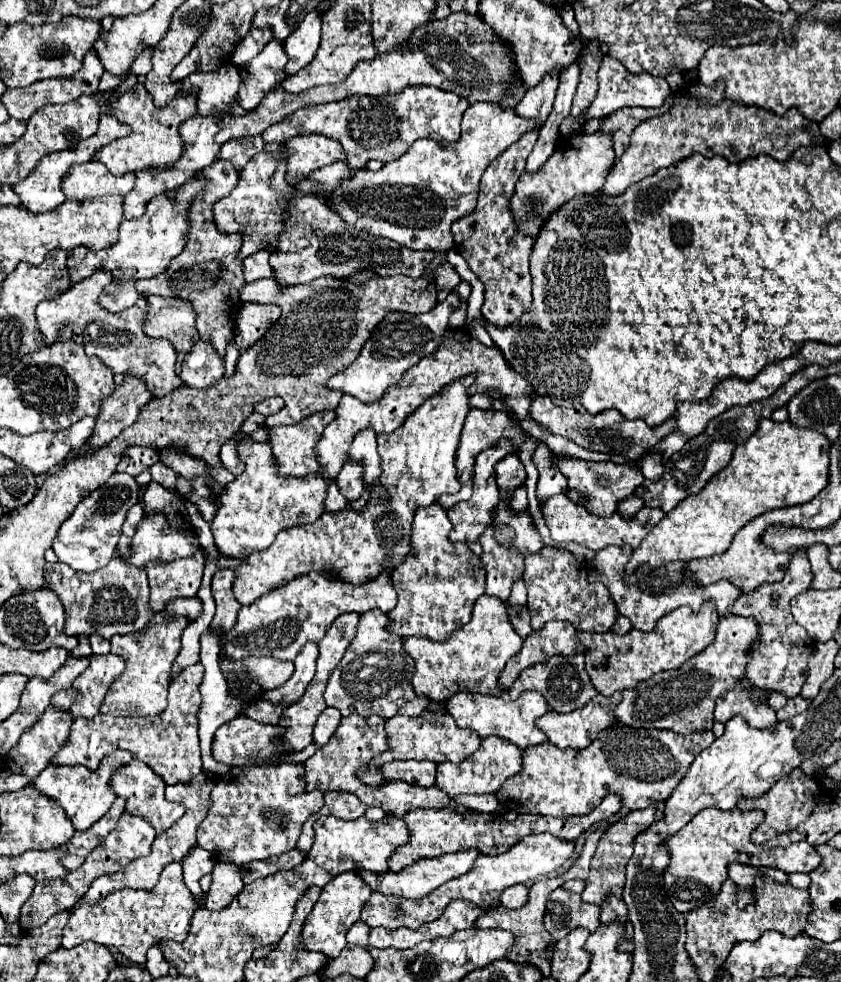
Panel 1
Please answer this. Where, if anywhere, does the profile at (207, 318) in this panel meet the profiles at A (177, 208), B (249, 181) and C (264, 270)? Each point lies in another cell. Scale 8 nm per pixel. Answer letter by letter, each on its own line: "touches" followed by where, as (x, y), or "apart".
A: touches (183, 244)
B: touches (223, 232)
C: touches (242, 272)

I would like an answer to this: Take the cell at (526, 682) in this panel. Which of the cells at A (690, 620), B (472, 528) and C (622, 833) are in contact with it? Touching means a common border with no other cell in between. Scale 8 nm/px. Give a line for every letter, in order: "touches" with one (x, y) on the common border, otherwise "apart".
A: touches (588, 673)
B: apart
C: apart

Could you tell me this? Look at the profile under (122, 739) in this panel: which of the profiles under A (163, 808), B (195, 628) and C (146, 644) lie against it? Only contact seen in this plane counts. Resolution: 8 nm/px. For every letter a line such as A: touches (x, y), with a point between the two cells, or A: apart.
A: touches (151, 768)
B: touches (184, 669)
C: touches (141, 716)

